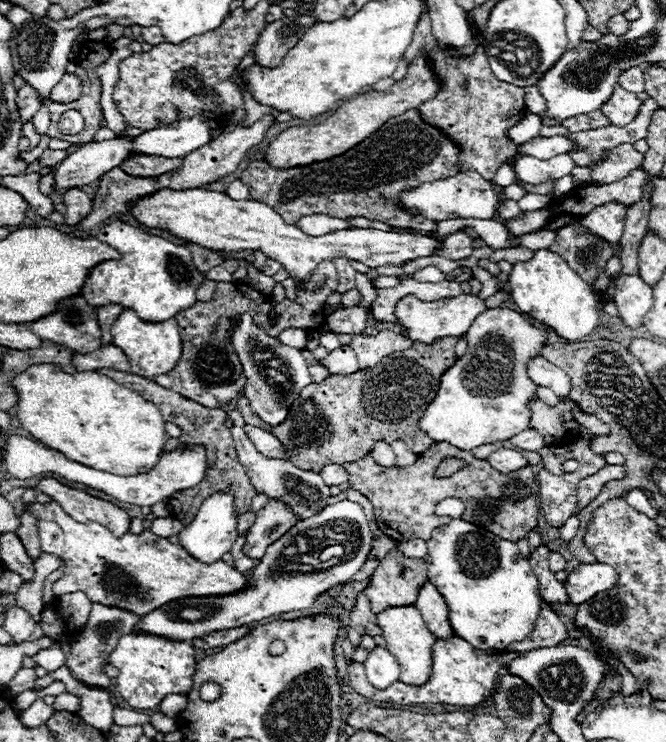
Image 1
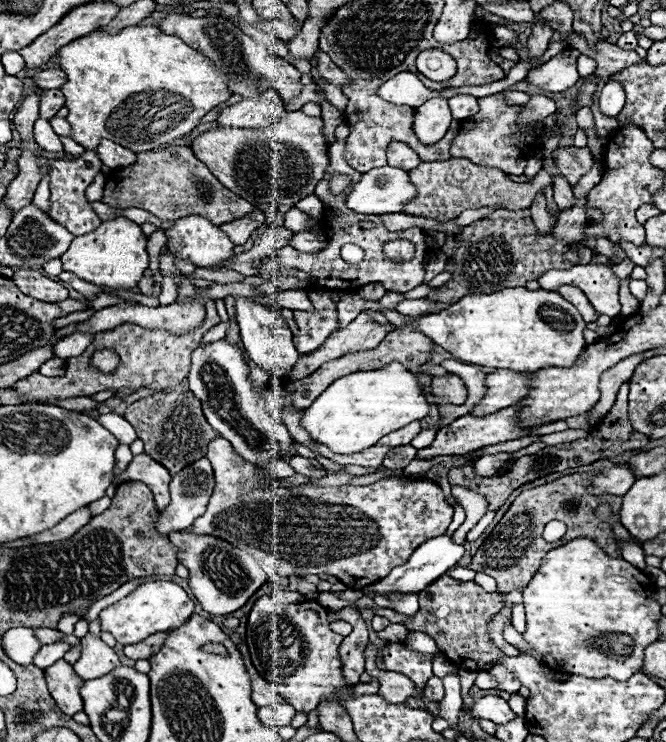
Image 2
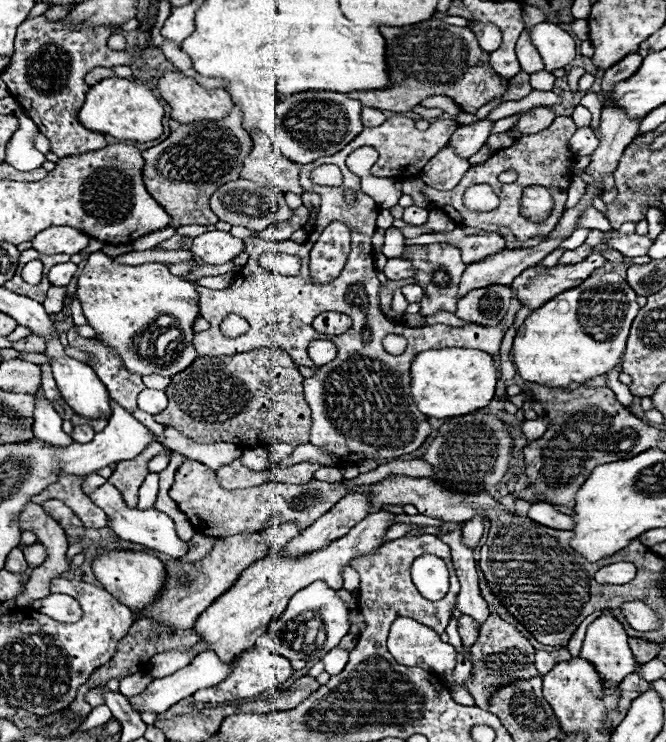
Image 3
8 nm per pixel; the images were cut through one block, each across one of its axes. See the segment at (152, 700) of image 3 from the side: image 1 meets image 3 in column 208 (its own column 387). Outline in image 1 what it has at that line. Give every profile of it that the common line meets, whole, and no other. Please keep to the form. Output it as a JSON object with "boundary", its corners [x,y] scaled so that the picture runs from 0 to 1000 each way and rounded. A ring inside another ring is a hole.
{"boundary":[[[565,871],[562,876],[553,879],[553,887],[547,889],[547,900],[550,900],[553,919],[568,930],[583,927],[601,911],[595,887],[583,876],[577,876],[571,871]]]}

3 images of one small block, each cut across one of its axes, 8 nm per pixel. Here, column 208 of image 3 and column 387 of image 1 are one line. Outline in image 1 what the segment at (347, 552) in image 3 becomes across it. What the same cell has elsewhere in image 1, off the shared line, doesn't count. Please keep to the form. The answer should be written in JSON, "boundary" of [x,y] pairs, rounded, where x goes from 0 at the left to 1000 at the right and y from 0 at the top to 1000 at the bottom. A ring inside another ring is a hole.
{"boundary":[[[583,817],[565,827],[565,841],[580,863],[580,876],[598,889],[601,916],[610,922],[637,922],[646,911],[646,879],[652,868],[652,854],[643,849],[625,817]]]}

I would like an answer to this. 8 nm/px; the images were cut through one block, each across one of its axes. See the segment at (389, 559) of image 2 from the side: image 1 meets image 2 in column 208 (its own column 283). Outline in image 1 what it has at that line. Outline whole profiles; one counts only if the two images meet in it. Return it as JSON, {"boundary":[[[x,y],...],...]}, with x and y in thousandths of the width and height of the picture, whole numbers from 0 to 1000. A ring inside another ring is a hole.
{"boundary":[[[369,571],[369,585],[372,590],[378,590],[378,598],[384,601],[384,606],[390,606],[390,612],[402,615],[402,617],[414,617],[414,620],[435,620],[435,609],[429,606],[429,601],[405,582],[393,580],[393,577],[384,577],[384,574],[375,574]],[[405,671],[402,679],[384,693],[384,704],[372,717],[366,744],[375,752],[390,755],[396,741],[420,722],[426,722],[444,704],[450,704],[450,695],[441,693],[438,685],[432,685],[423,674]]]}

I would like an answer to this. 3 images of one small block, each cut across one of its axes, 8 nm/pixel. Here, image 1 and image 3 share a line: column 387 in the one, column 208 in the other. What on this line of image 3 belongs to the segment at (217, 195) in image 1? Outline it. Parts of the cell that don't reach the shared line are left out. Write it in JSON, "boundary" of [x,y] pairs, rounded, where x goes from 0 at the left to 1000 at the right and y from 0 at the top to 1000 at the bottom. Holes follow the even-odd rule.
{"boundary":[[[318,310],[291,321],[285,340],[300,348],[306,356],[339,356],[354,348],[366,337],[366,326],[360,321],[345,318],[345,313]]]}

